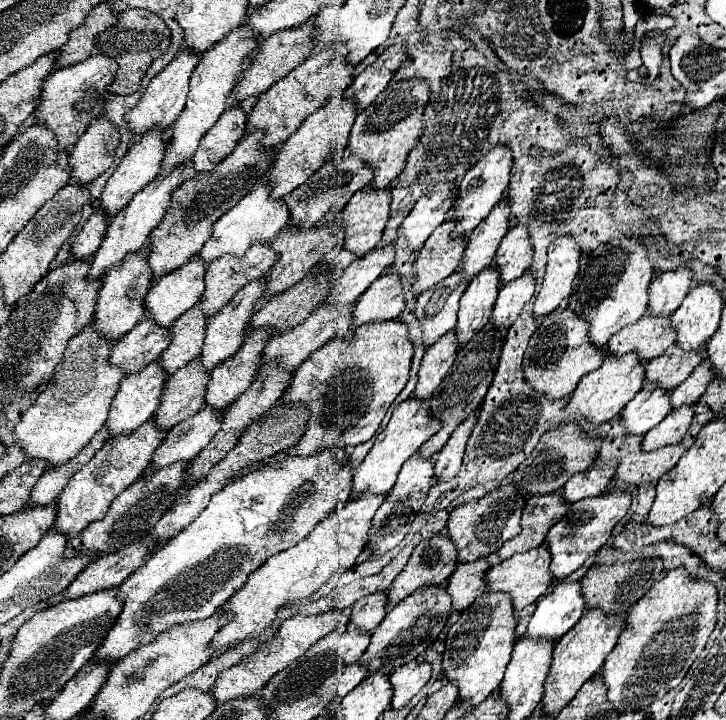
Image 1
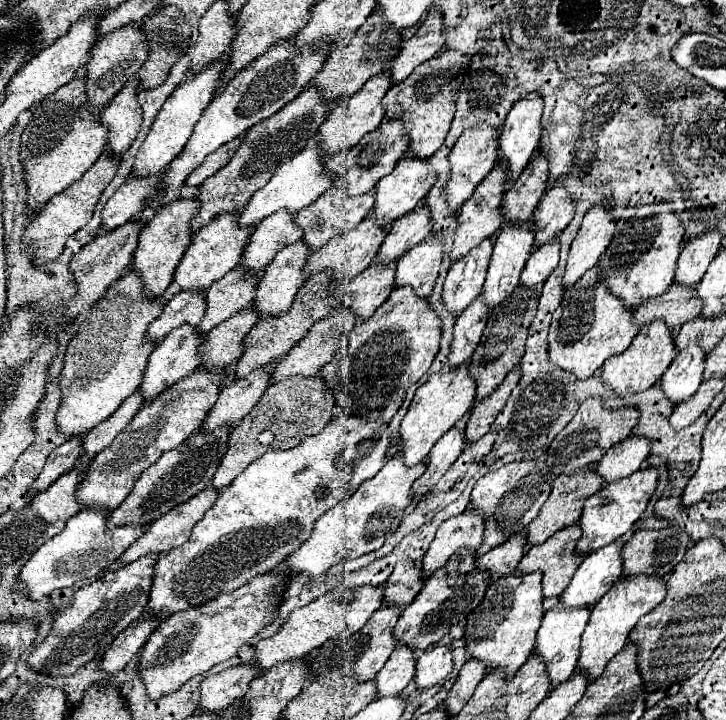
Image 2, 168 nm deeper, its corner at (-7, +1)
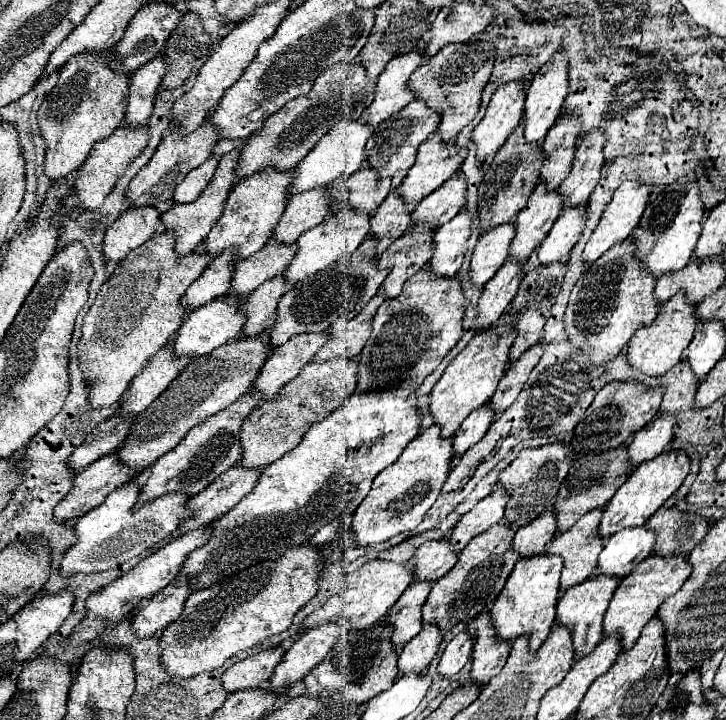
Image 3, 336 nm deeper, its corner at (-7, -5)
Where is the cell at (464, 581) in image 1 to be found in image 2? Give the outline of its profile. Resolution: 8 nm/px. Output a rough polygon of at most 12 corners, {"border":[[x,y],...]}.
{"border":[[526,531],[476,561],[478,571],[500,579],[516,571]]}

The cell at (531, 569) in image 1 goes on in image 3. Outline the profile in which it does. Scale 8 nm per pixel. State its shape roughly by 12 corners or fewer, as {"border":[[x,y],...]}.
{"border":[[602,511],[586,513],[554,537],[548,555],[564,559],[562,589],[594,573],[604,539]]}

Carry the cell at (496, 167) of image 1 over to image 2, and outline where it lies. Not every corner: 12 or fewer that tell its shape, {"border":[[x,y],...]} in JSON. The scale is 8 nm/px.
{"border":[[540,95],[520,99],[500,133],[510,187],[540,141]]}

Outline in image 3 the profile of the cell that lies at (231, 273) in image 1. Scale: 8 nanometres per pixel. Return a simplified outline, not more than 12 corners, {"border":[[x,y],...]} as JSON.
{"border":[[332,191],[294,193],[274,239],[294,243],[326,219]]}

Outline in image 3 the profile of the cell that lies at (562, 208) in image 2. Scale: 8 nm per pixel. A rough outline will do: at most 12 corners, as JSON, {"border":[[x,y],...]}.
{"border":[[592,129],[560,185],[564,207],[590,199],[604,167],[606,133]]}

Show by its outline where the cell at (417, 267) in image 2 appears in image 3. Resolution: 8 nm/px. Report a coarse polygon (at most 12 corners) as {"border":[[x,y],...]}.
{"border":[[462,209],[434,235],[428,267],[454,277],[468,251],[472,215]]}

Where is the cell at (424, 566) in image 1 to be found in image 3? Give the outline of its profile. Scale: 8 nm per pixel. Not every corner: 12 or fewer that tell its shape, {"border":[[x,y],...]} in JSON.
{"border":[[498,487],[464,513],[450,535],[462,551],[504,517],[508,489]]}

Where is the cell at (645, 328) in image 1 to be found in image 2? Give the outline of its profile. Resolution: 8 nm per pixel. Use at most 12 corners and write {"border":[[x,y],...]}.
{"border":[[668,287],[634,311],[636,325],[664,319],[676,333],[700,315],[696,289]]}

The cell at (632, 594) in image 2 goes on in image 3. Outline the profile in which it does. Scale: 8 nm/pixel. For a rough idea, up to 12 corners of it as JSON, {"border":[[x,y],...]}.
{"border":[[646,557],[614,591],[604,635],[632,647],[690,577],[686,557]]}

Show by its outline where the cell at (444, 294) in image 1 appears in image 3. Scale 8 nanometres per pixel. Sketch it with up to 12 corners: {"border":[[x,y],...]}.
{"border":[[512,223],[480,237],[470,279],[484,285],[508,259]]}

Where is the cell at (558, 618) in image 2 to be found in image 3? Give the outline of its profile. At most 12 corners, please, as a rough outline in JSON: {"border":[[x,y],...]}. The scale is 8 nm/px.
{"border":[[590,575],[568,589],[556,623],[572,629],[576,657],[602,641],[618,577]]}

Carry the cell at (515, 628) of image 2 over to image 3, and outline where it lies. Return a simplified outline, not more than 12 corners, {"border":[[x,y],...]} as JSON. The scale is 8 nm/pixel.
{"border":[[556,555],[518,559],[492,607],[498,639],[538,649],[556,619]]}

